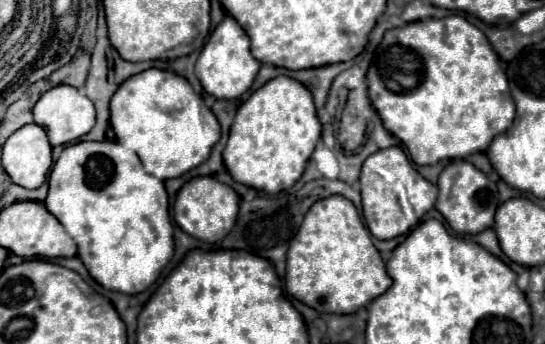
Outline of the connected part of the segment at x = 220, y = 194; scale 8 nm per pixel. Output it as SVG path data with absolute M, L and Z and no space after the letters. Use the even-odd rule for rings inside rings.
M194 177L182 185L174 201L174 221L192 237L218 243L234 227L238 215L238 193L214 177Z

